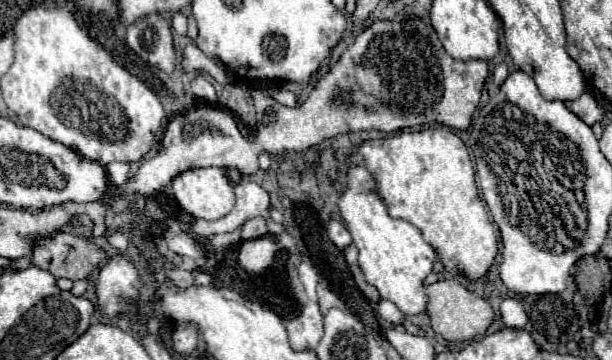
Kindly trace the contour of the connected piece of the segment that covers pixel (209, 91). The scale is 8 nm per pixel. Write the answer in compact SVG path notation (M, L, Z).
M197 76L197 78L191 82L191 90L193 90L195 98L205 100L207 104L217 104L215 88L211 86L211 82L209 82L205 76Z

